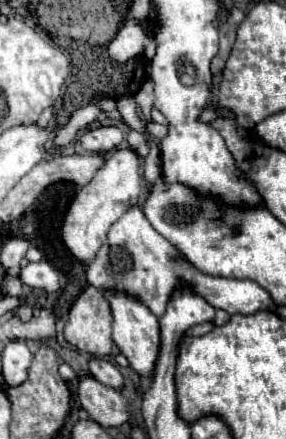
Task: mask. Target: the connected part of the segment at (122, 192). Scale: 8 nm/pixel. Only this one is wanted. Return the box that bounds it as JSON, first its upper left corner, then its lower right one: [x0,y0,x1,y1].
[62,148,142,266]

